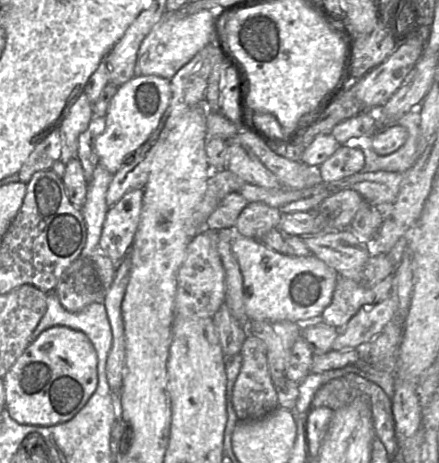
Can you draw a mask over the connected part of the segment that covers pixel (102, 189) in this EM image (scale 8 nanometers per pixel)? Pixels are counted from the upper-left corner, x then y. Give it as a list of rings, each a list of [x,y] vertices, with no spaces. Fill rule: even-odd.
[[[99,163],[88,183],[85,202],[80,208],[86,228],[86,242],[81,251],[81,258],[90,260],[92,252],[99,248],[103,223],[109,209],[106,194],[113,175]]]

